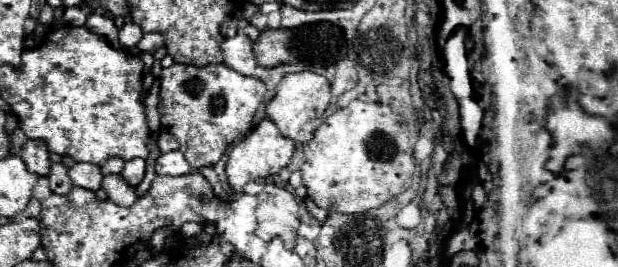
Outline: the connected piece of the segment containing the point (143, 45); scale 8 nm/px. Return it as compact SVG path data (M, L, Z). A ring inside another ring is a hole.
M143 34L143 38L139 40L139 44L137 44L137 48L141 50L141 52L149 52L149 54L153 54L157 48L161 48L163 46L163 36L161 34Z

